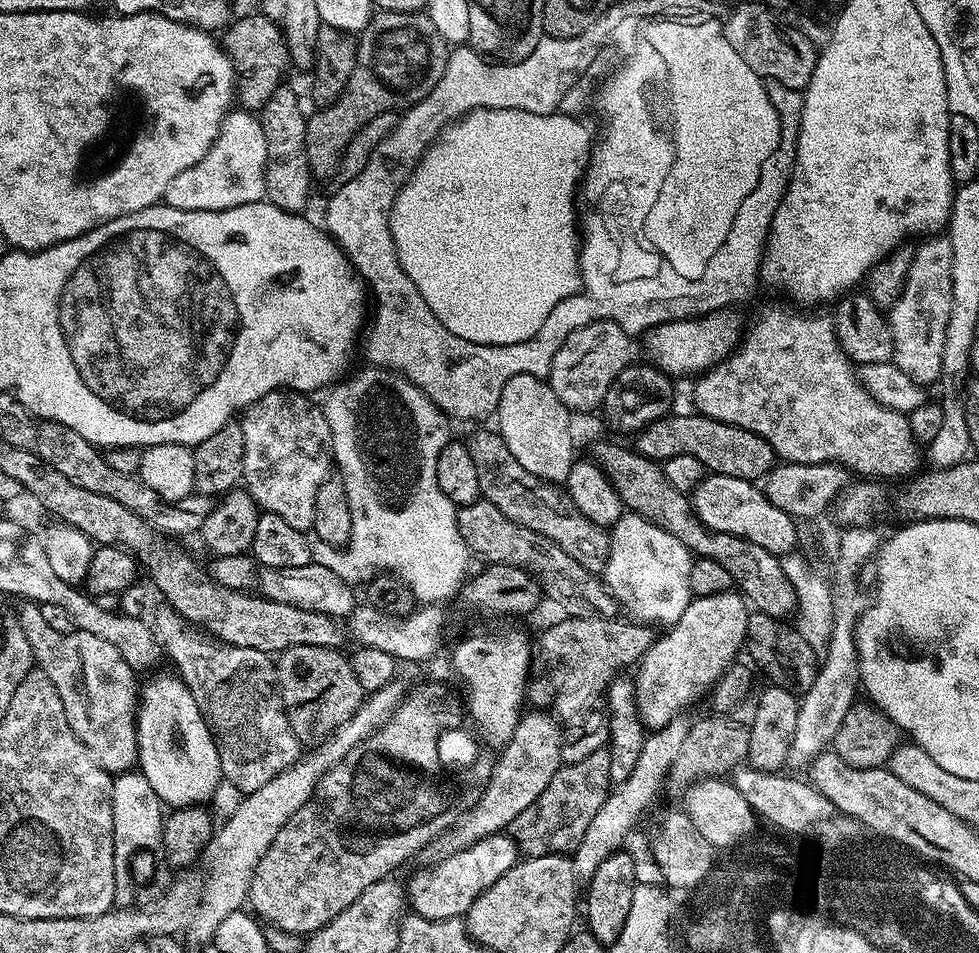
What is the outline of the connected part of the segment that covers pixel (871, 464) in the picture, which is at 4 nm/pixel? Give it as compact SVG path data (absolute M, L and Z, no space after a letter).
M788 304L766 305L753 318L752 325L747 325L740 343L728 357L695 381L695 411L766 438L777 457L790 464L839 464L860 478L902 476L910 471L922 456L916 453L918 442L912 437L907 415L884 408L870 398L860 385L852 361L836 341L836 327L827 315L803 316L799 307Z

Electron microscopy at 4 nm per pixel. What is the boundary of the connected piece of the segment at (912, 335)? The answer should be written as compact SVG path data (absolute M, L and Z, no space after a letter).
M932 234L915 245L900 296L887 313L892 331L892 363L922 386L929 386L942 373L942 346L946 344L946 322L950 320L952 251L947 235Z

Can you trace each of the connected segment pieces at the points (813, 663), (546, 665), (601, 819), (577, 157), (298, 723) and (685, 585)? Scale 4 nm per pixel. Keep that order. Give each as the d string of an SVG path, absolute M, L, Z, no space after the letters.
M752 610L748 613L746 652L752 655L751 663L761 668L777 688L785 688L800 698L810 690L818 669L818 653L806 643L806 638L787 619Z
M572 616L569 620L560 620L557 624L550 625L545 630L540 645L537 643L534 648L530 679L527 681L527 699L531 702L533 700L536 703L533 705L540 710L551 709L553 704L560 712L583 713L592 704L591 700L595 696L603 697L611 681L625 671L623 668L631 669L653 642L653 637L647 636L644 633L647 631L639 623L627 623L623 624L620 620L599 620L596 616Z
M676 715L664 728L649 731L645 735L644 745L634 770L630 771L630 776L626 777L621 784L615 785L609 791L608 797L602 803L602 808L594 815L594 820L587 827L581 844L571 857L572 865L576 867L576 875L581 881L591 880L594 870L602 866L602 862L611 852L621 851L623 844L620 843L627 838L632 823L643 814L644 807L659 794L664 779L673 771L678 758L678 749L682 746L682 738L686 738L688 733L689 721L683 720L684 718L683 715Z
M478 108L464 114L459 119L455 119L447 127L441 129L439 135L433 140L432 144L425 150L424 156L420 159L420 165L412 171L406 183L400 188L400 193L394 198L394 206L390 210L390 234L394 238L394 246L396 247L396 257L402 266L402 270L406 270L406 274L410 274L410 282L414 282L414 286L418 286L418 294L422 294L422 298L426 298L426 306L430 306L430 310L438 318L438 322L442 322L442 326L446 326L446 330L450 330L450 334L454 334L458 338L466 338L475 344L517 344L518 342L526 342L528 340L528 316L520 316L520 312L516 312L516 308L512 308L512 296L508 296L508 284L516 284L516 280L508 280L508 272L512 272L512 276L520 276L520 272L528 272L528 292L532 292L532 333L538 334L538 330L542 330L542 322L546 322L546 318L550 318L549 308L559 300L561 296L565 296L572 292L577 286L581 273L581 253L578 246L578 212L576 216L576 196L578 200L578 189L581 187L582 181L586 175L586 169L590 163L590 153L594 147L594 140L588 134L587 128L583 122L575 115L570 118L562 116L543 116L534 113L525 113L518 109L496 109L496 108Z
M294 645L275 657L276 686L280 689L280 700L284 704L284 713L288 716L290 730L300 739L301 745L315 746L331 734L342 722L346 722L360 708L366 699L358 678L354 678L352 661L344 652L326 646Z
M625 514L610 529L608 560L602 571L602 580L609 593L616 595L616 600L629 612L633 621L641 625L664 624L671 626L682 618L686 606L694 599L690 590L690 566L694 557L688 547L674 534L670 534L659 525L653 524L645 516Z

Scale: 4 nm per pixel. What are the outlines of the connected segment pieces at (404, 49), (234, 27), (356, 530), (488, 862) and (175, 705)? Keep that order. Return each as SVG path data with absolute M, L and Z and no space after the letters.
M377 11L359 33L353 74L336 100L307 117L306 158L313 177L337 175L352 135L378 114L407 109L438 86L446 70L450 45L438 34L427 11L398 14Z
M263 14L256 16L237 15L223 29L222 47L232 59L232 68L236 72L236 95L239 107L244 110L259 110L265 102L282 86L284 75L290 69L290 59L286 38L282 30L270 18Z
M364 366L364 369L357 376L351 376L349 375L347 378L341 379L327 393L327 395L329 394L328 401L323 401L322 407L326 414L326 422L330 422L332 459L335 467L338 469L340 481L346 486L346 498L350 502L352 529L350 530L348 543L343 550L332 548L328 544L317 543L314 548L315 563L334 570L339 576L344 577L349 582L357 582L356 580L364 582L377 574L395 574L401 580L407 582L408 588L415 594L417 601L424 604L445 602L444 600L450 599L451 596L453 599L459 593L466 579L466 573L469 571L467 568L470 549L468 543L464 541L462 534L458 530L458 522L456 521L457 505L452 504L450 498L446 498L446 494L442 494L442 490L438 490L438 474L436 473L438 470L438 454L442 450L442 446L446 446L450 439L450 433L448 433L449 417L444 415L443 410L425 392L418 386L410 383L407 376L402 376L399 372L393 372L391 368Z
M508 834L487 836L468 848L435 861L429 872L416 872L406 884L406 900L411 911L427 920L455 920L463 917L485 888L494 886L506 870L518 862L515 842Z
M175 675L164 676L161 680L152 680L141 687L136 710L136 759L138 771L150 782L151 789L164 806L185 808L191 804L207 805L208 799L222 784L220 775L220 759L218 746L206 726L204 716L198 710L198 702L194 702L194 694L184 685L183 680Z

